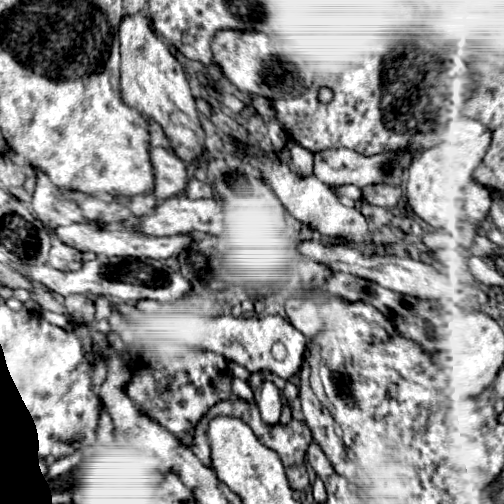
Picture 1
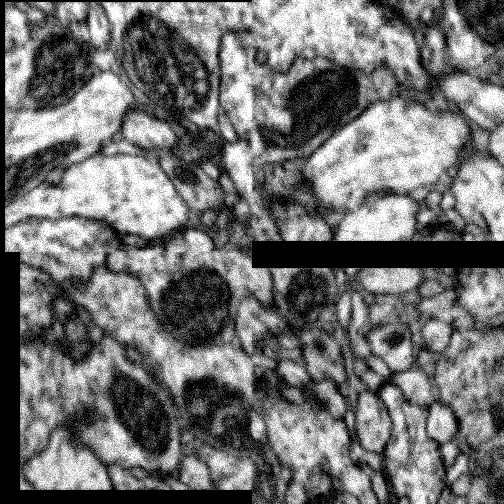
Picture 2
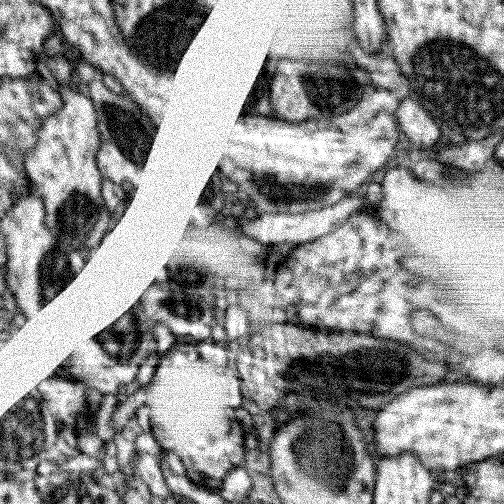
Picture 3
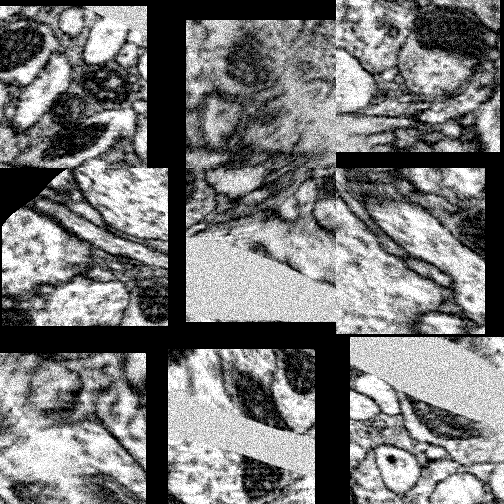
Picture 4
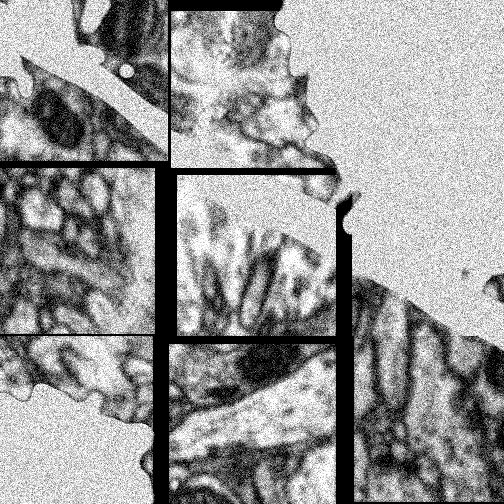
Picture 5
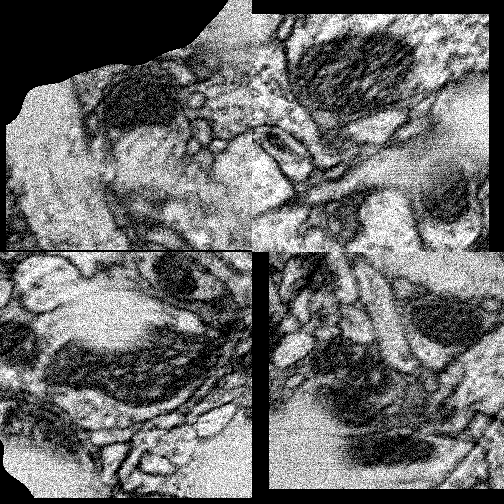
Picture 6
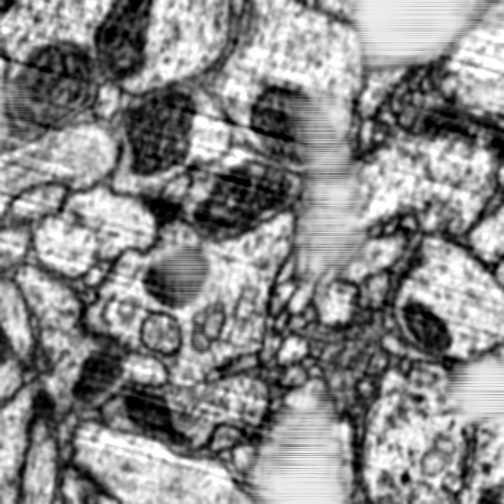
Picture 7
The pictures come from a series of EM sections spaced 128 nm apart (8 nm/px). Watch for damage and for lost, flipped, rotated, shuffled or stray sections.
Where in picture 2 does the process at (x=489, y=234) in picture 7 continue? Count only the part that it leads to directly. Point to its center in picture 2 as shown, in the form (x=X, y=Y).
(x=254, y=275)

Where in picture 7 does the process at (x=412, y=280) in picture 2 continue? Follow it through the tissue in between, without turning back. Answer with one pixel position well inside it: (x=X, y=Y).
(x=375, y=255)

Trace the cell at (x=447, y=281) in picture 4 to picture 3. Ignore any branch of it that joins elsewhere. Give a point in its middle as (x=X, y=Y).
(x=61, y=68)

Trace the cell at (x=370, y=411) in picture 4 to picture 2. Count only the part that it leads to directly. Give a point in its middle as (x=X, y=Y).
(x=439, y=337)

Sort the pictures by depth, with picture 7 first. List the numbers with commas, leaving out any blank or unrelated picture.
7, 5, 2, 3, 6, 4, 1

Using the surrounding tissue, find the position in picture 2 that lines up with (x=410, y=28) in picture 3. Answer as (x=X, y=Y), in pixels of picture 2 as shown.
(x=121, y=12)

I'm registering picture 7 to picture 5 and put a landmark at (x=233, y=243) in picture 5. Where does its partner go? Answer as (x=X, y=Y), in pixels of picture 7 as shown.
(x=188, y=307)

